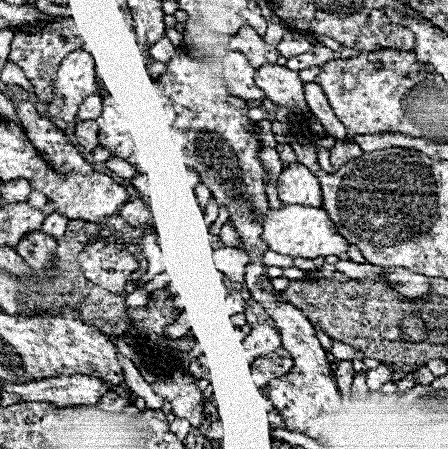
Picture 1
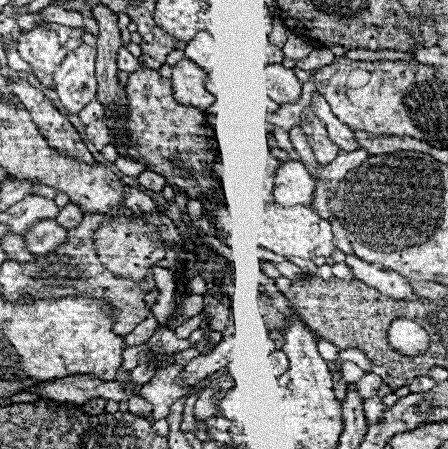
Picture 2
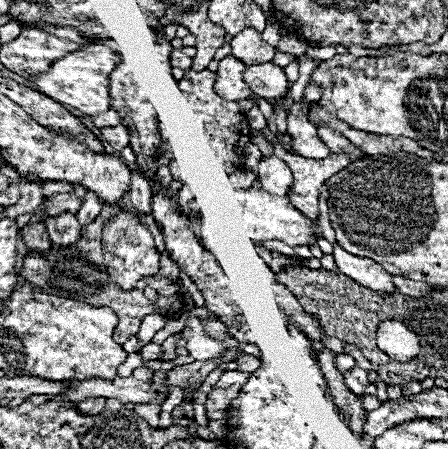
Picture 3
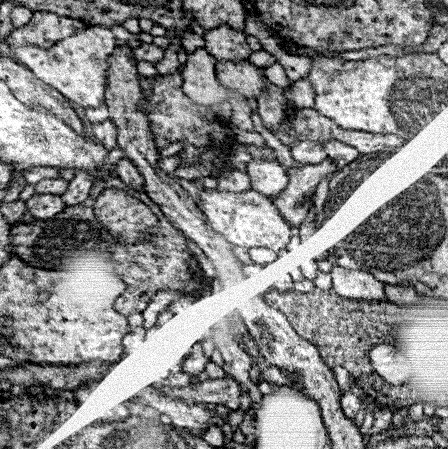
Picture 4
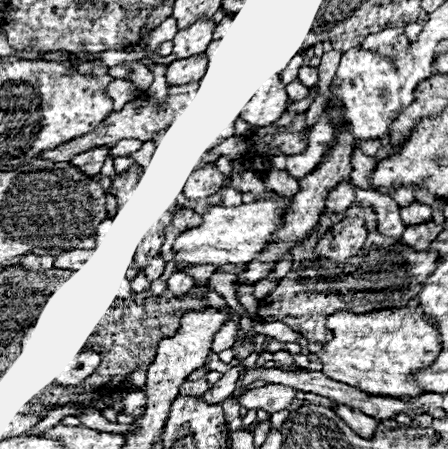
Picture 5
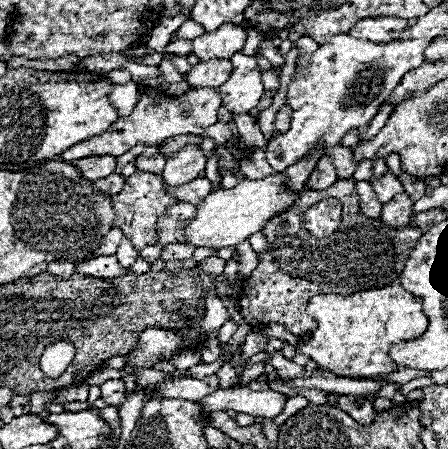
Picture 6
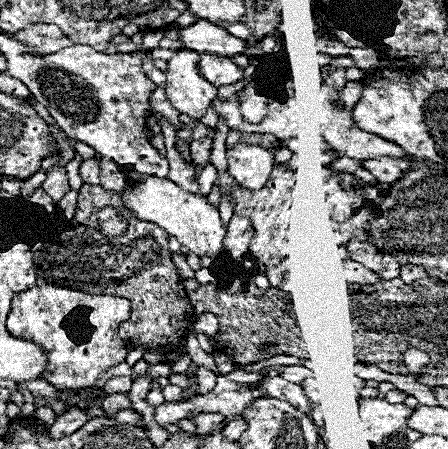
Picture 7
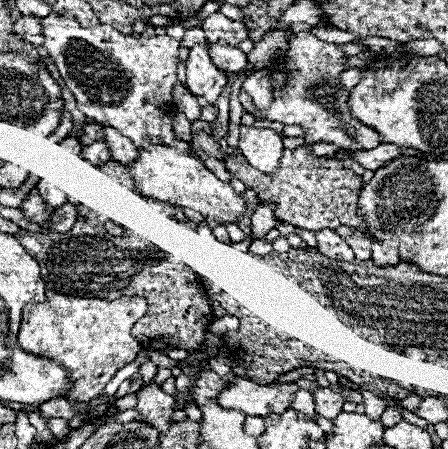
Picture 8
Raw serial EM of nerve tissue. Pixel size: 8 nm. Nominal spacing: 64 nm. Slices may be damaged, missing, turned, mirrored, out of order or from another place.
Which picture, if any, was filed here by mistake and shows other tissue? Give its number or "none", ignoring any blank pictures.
none

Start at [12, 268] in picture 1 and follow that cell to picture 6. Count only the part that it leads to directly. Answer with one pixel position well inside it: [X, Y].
[426, 220]

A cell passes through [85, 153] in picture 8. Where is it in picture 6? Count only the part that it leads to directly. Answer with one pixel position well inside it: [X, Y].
[342, 157]

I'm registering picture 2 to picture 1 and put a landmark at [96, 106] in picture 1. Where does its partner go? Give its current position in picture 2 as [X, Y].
[99, 103]

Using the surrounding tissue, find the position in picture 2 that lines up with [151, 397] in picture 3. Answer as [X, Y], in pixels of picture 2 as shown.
[148, 399]

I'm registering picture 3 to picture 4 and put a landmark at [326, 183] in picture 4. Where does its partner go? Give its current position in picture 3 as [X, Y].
[330, 182]

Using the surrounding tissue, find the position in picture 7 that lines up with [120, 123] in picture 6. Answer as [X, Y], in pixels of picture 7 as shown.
[342, 119]

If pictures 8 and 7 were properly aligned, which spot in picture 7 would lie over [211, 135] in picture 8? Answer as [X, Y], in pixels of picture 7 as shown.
[194, 153]

